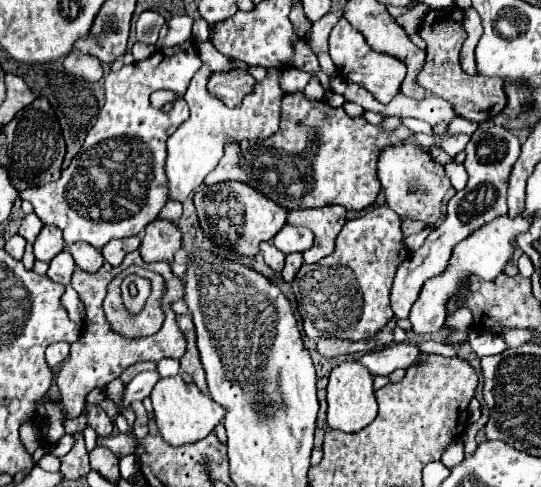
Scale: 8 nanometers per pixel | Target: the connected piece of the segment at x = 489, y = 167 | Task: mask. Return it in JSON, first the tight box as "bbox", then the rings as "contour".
{"bbox":[391,126,519,318],"contour":[[[493,126],[489,130],[477,128],[471,134],[469,144],[465,146],[465,170],[469,174],[469,182],[463,190],[459,190],[447,204],[447,214],[443,218],[443,222],[439,226],[435,226],[435,230],[427,236],[425,244],[411,252],[407,256],[407,260],[401,262],[401,266],[397,268],[397,274],[393,278],[393,286],[391,286],[391,310],[397,318],[409,318],[409,310],[413,306],[413,302],[417,300],[417,294],[421,290],[421,286],[425,284],[425,278],[431,278],[435,274],[441,274],[447,266],[451,248],[461,242],[463,238],[467,238],[475,228],[491,222],[493,218],[507,214],[507,204],[505,204],[505,196],[507,196],[507,176],[509,170],[513,168],[513,162],[519,156],[519,140],[501,126]]]}

